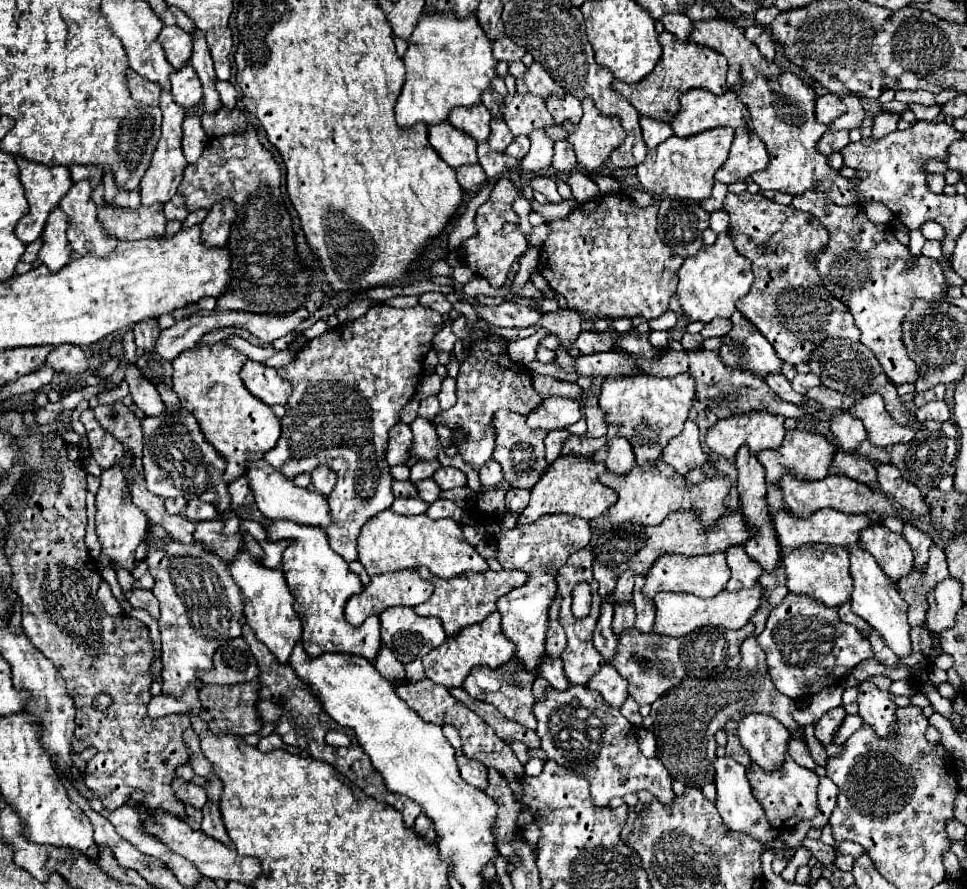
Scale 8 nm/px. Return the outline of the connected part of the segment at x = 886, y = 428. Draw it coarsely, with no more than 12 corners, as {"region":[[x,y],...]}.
{"region":[[880,395],[856,401],[850,413],[876,447],[908,443],[914,429],[894,423]]}

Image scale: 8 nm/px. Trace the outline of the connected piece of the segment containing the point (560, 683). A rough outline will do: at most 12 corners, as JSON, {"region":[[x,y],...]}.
{"region":[[546,657],[540,677],[558,691],[566,691],[570,681],[564,677],[562,659]]}

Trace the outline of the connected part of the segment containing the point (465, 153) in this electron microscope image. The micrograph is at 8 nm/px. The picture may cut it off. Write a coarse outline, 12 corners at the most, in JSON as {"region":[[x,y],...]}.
{"region":[[452,125],[428,127],[430,145],[452,169],[478,163],[476,141]]}

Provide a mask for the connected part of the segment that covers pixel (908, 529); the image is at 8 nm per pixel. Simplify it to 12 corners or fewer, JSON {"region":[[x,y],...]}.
{"region":[[904,525],[914,551],[914,569],[924,575],[932,539],[918,527]]}

